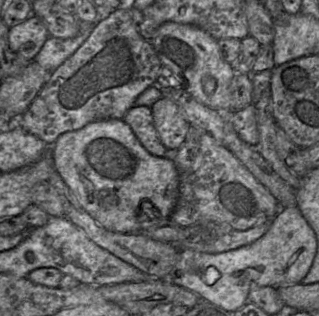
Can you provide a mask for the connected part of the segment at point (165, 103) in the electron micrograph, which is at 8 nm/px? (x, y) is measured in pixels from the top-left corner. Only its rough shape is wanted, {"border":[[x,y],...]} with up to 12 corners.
{"border":[[163,96],[151,109],[160,141],[178,150],[190,127]]}

